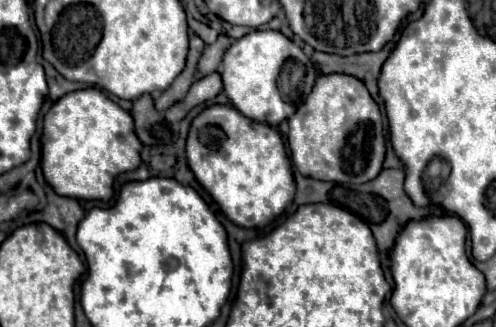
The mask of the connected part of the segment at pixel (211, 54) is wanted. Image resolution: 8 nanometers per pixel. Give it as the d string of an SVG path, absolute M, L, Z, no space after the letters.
M220 34L214 44L206 46L206 48L204 48L204 54L202 54L200 62L198 62L200 74L206 76L206 74L216 72L218 66L220 66L220 62L222 62L222 56L224 56L224 52L226 52L226 48L228 48L230 44L232 44L232 40L230 40L228 36L224 36L224 34Z

